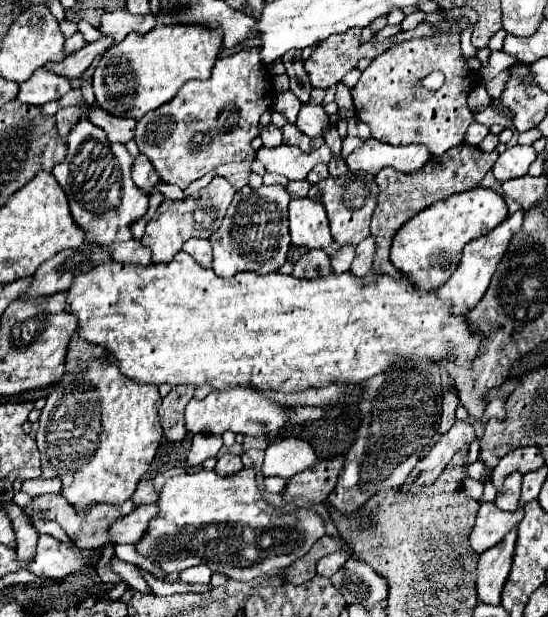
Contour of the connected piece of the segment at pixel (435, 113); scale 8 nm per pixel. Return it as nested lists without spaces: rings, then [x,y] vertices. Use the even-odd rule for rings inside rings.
[[[456,18],[458,28],[452,34],[442,34],[426,40],[400,42],[362,72],[360,82],[354,86],[352,98],[356,118],[372,128],[372,138],[386,144],[426,144],[432,156],[440,156],[446,150],[462,144],[466,128],[474,122],[466,106],[468,94],[480,84],[476,74],[466,70],[460,50],[460,32],[468,26],[466,18]],[[434,70],[442,70],[446,82],[440,90],[430,92],[414,88],[418,80],[426,78]]]

